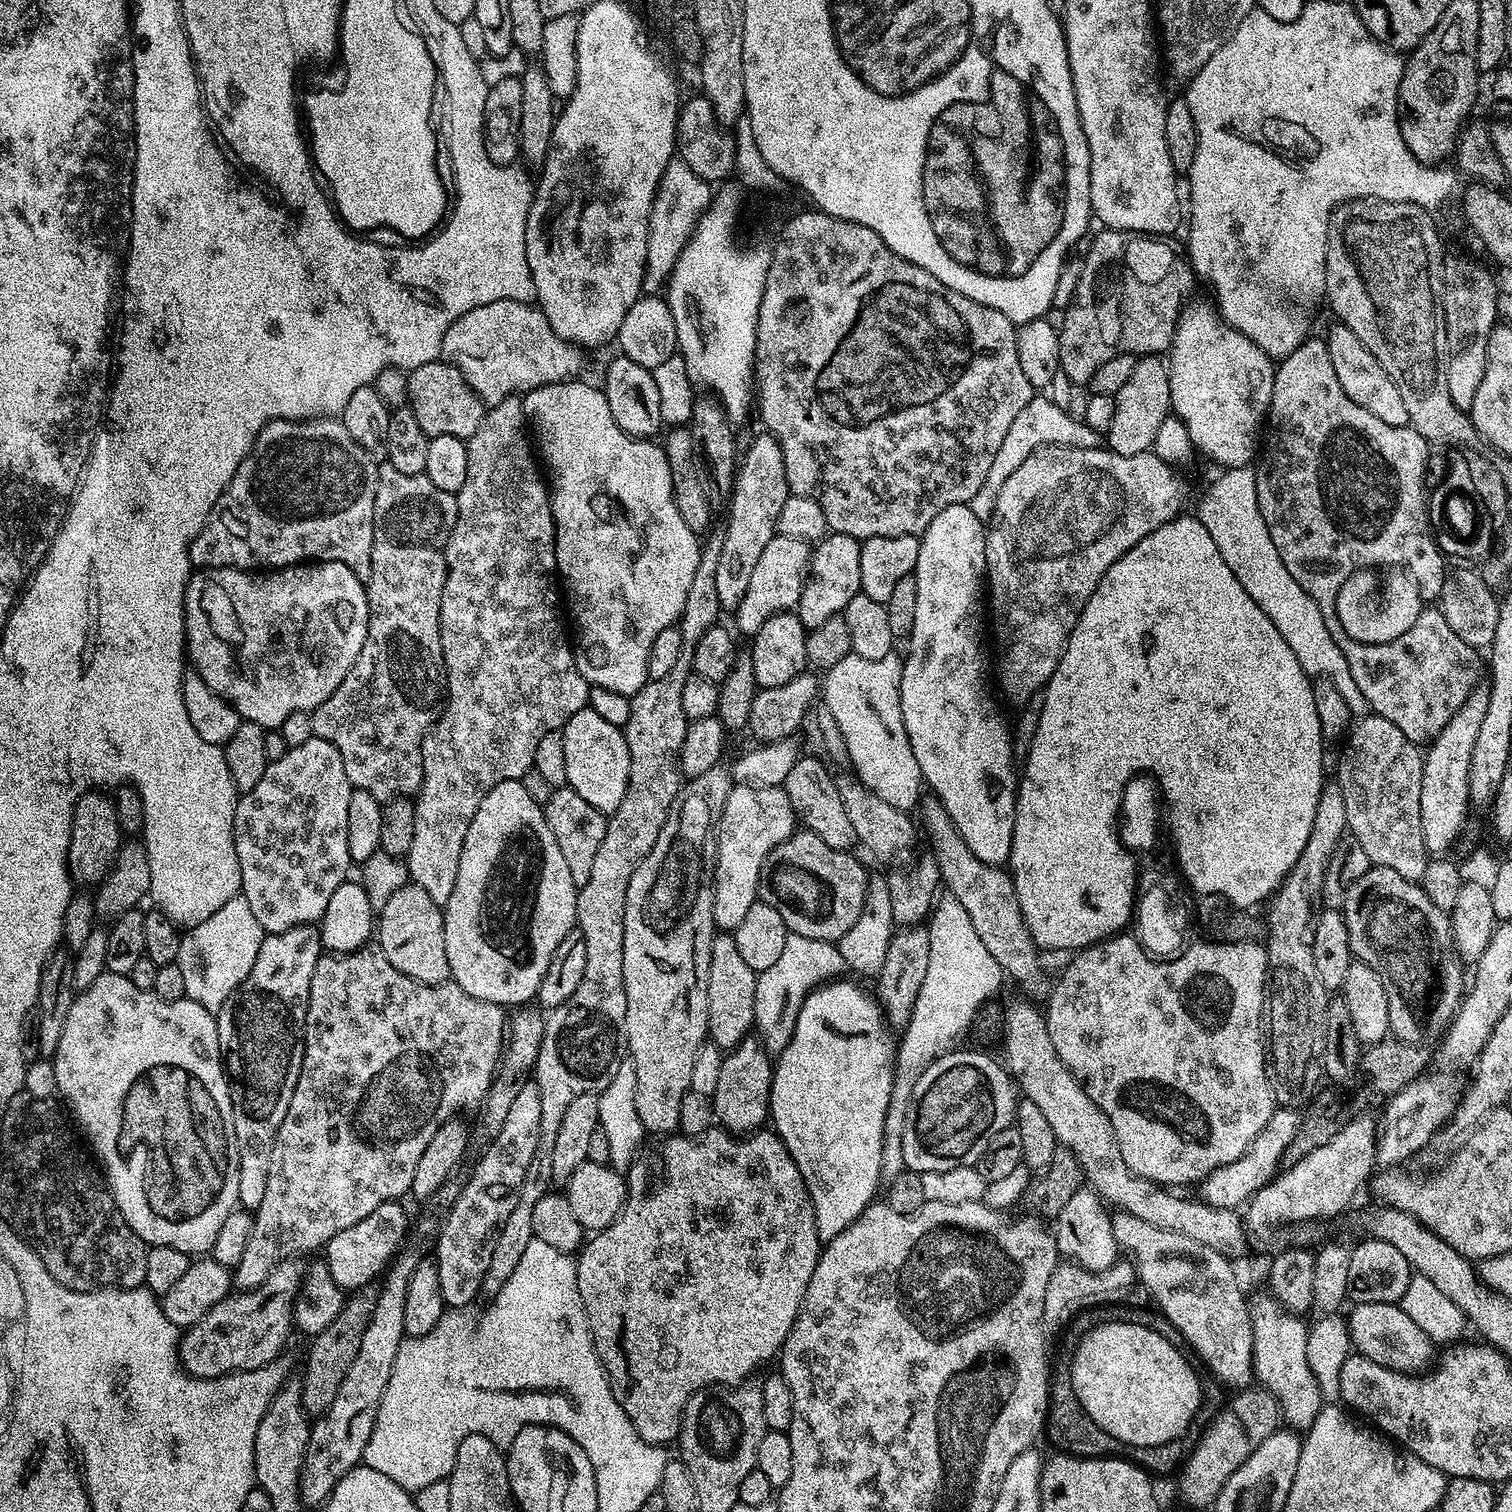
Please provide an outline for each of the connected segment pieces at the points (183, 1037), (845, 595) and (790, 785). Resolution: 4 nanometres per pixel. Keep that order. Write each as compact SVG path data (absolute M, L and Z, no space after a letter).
M106 970L92 986L73 995L70 1015L62 1029L62 1042L58 1042L58 1050L52 1065L58 1078L57 1093L61 1097L64 1095L64 1100L72 1107L81 1130L88 1135L97 1158L104 1163L102 1172L106 1177L108 1189L112 1192L114 1202L124 1220L134 1230L134 1234L142 1237L144 1243L149 1246L170 1246L174 1250L182 1250L189 1254L211 1253L214 1238L218 1238L218 1230L222 1230L222 1222L226 1222L226 1218L230 1218L230 1214L238 1208L238 1142L234 1138L232 1089L220 1051L215 1015L207 1012L198 1002L187 998L163 1000L153 991L138 990L131 976L114 974Z
M832 532L812 548L812 562L808 566L808 577L804 579L804 589L795 606L795 614L805 629L822 626L826 618L841 615L850 598L861 595L860 579L861 541L841 532Z
M804 754L796 761L790 774L786 775L782 787L784 793L790 798L799 823L807 831L818 834L818 838L822 838L826 846L839 852L847 852L855 849L858 843L853 823L850 822L849 815L846 814L846 809L839 798L836 779L835 775L828 773L828 768L822 761Z

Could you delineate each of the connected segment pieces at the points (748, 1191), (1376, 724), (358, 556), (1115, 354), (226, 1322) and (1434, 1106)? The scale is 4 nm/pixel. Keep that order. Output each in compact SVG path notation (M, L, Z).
M713 1126L713 1127L711 1127L711 1128L709 1128L709 1129L708 1129L708 1131L706 1131L706 1132L704 1132L704 1133L703 1133L703 1134L702 1134L702 1135L700 1135L700 1136L697 1136L697 1137L695 1137L695 1138L693 1138L693 1137L691 1137L691 1136L685 1136L685 1135L683 1135L683 1134L672 1134L672 1135L669 1135L669 1136L668 1136L668 1137L667 1137L667 1139L665 1139L665 1140L668 1140L668 1141L666 1141L666 1142L665 1142L665 1144L660 1144L660 1145L658 1145L658 1146L657 1146L657 1148L656 1148L656 1152L652 1152L652 1153L650 1153L650 1154L649 1154L649 1156L644 1156L644 1155L641 1155L641 1156L640 1156L640 1157L639 1157L639 1158L636 1158L636 1159L640 1159L640 1158L641 1158L641 1160L636 1160L636 1161L634 1161L634 1162L633 1162L633 1164L632 1164L632 1165L630 1165L630 1166L629 1166L629 1168L628 1168L628 1172L627 1172L627 1171L626 1171L626 1183L627 1183L627 1185L628 1185L628 1193L627 1193L627 1194L626 1194L626 1198L625 1198L625 1199L624 1199L624 1205L623 1205L623 1206L622 1206L622 1210L621 1210L621 1211L620 1211L620 1213L619 1213L619 1214L618 1214L618 1218L617 1218L617 1219L616 1219L616 1220L615 1220L615 1222L614 1222L614 1223L613 1223L613 1224L611 1224L611 1225L610 1225L610 1226L606 1226L606 1227L605 1227L605 1228L604 1228L604 1229L603 1229L603 1230L602 1230L602 1231L600 1231L600 1232L597 1232L597 1233L595 1233L595 1235L593 1235L593 1236L592 1236L592 1237L591 1237L591 1239L589 1239L589 1240L588 1240L588 1241L587 1241L587 1243L585 1243L585 1244L584 1244L584 1245L583 1245L583 1247L581 1247L581 1248L580 1248L580 1249L579 1249L579 1252L578 1252L578 1255L577 1255L577 1256L576 1256L576 1257L575 1257L575 1261L576 1261L576 1277L577 1277L577 1278L578 1278L578 1294L579 1294L579 1295L580 1295L580 1297L581 1297L581 1298L582 1298L582 1306L583 1306L583 1307L584 1307L584 1309L585 1309L585 1310L586 1310L586 1314L587 1314L587 1315L588 1315L588 1329L589 1329L589 1330L590 1330L590 1334L591 1334L591 1335L592 1335L592 1344L593 1344L593 1345L594 1345L594 1347L596 1347L596 1353L597 1353L597 1354L598 1354L598 1358L599 1358L599 1359L600 1359L600 1365L602 1365L602 1366L603 1366L603 1367L604 1367L604 1372L605 1372L605 1373L606 1373L606 1374L607 1374L607 1375L608 1375L608 1385L609 1385L609 1386L610 1386L610 1390L611 1390L611 1391L612 1391L612 1393L613 1393L613 1394L614 1394L614 1398L615 1398L615 1399L616 1399L616 1401L617 1401L617 1402L618 1402L618 1406L622 1406L622 1410L626 1410L626 1414L627 1414L627 1415L628 1415L628 1417L629 1417L629 1418L630 1418L630 1422L631 1422L631 1423L632 1423L632 1425L634 1425L634 1427L635 1427L635 1428L636 1428L636 1429L637 1429L637 1430L638 1430L638 1434L639 1434L639 1435L640 1435L640 1437L641 1437L641 1438L642 1438L642 1439L643 1439L643 1440L645 1440L645 1441L646 1441L646 1442L647 1442L647 1443L648 1443L648 1444L659 1444L659 1445L661 1445L661 1446L668 1446L668 1443L670 1443L670 1442L671 1442L671 1440L672 1440L672 1443L673 1443L673 1441L675 1441L675 1440L676 1440L676 1439L677 1439L677 1437L679 1437L679 1434L680 1434L680 1418L681 1418L681 1416L683 1416L683 1414L684 1414L684 1407L685 1407L685 1406L686 1406L686 1402L687 1402L687 1401L688 1401L688 1400L689 1400L689 1399L690 1399L690 1398L691 1398L691 1397L692 1397L692 1395L693 1395L693 1394L694 1394L694 1393L696 1393L696 1392L698 1392L698 1391L701 1391L701 1390L703 1390L703 1389L705 1389L705 1388L710 1388L710 1387L713 1387L713 1386L735 1386L735 1385L737 1385L737 1384L743 1384L743 1383L745 1383L745 1381L747 1381L747 1380L748 1380L748 1379L749 1379L749 1377L751 1377L751 1376L748 1376L748 1375L750 1375L750 1374L751 1374L751 1372L756 1372L756 1371L758 1371L758 1370L759 1370L759 1368L760 1368L760 1367L762 1367L762 1366L763 1366L763 1364L764 1364L764 1363L766 1363L766 1362L767 1362L767 1360L768 1360L768 1359L770 1359L770 1358L771 1358L771 1356L772 1356L772 1359L773 1359L773 1357L775 1357L775 1356L776 1356L776 1355L777 1355L777 1353L779 1353L779 1350L780 1350L780 1348L781 1348L781 1346L782 1346L782 1345L784 1345L784 1340L785 1340L785 1338L786 1338L786 1337L788 1337L788 1335L789 1335L789 1334L790 1334L790 1330L791 1330L791 1329L792 1329L792 1327L793 1327L793 1326L794 1326L794 1322L795 1322L795 1321L796 1321L796 1315L798 1315L798 1313L800 1313L800 1307L801 1307L801 1306L802 1306L802 1302L803 1302L803 1301L804 1301L804 1295L805 1295L805 1294L806 1294L806 1286L810 1286L810 1278L814 1278L814 1266L818 1266L818 1258L819 1258L819 1257L820 1257L820 1253L821 1253L821 1251L822 1251L822 1241L821 1241L821 1239L820 1239L820 1235L819 1235L819 1234L818 1234L818 1230L817 1230L817 1229L816 1229L816 1223L815 1223L815 1222L814 1222L814 1206L813 1206L813 1205L812 1205L812 1196L811 1196L811 1194L809 1194L809 1192L808 1192L808 1186L807 1186L807 1184L805 1184L805 1183L804 1183L804 1179L803 1179L803 1178L802 1178L802 1174L801 1174L801 1173L800 1173L800 1171L799 1171L799 1170L798 1170L798 1166L797 1166L797 1165L796 1165L796 1163L795 1163L795 1162L794 1162L794 1158L790 1158L790 1154L789 1154L789 1153L788 1153L788 1151L787 1151L787 1150L786 1150L786 1146L785 1146L785 1145L784 1145L784 1144L783 1144L783 1142L781 1142L781 1140L780 1140L780 1138L779 1138L779 1136L777 1136L777 1135L776 1135L776 1133L775 1133L775 1131L772 1131L772 1130L757 1130L757 1131L755 1131L755 1132L753 1132L753 1133L751 1133L751 1134L744 1134L744 1135L741 1135L741 1136L740 1136L740 1137L739 1137L739 1138L737 1138L737 1137L736 1137L736 1136L735 1136L735 1135L733 1135L733 1133L731 1133L731 1132L729 1132L729 1131L727 1131L727 1130L725 1130L725 1129L723 1129L723 1128L721 1128L721 1127L719 1127L719 1126Z
M1366 714L1351 727L1346 746L1338 760L1339 782L1345 799L1349 835L1361 843L1362 850L1375 867L1392 869L1407 880L1419 881L1428 865L1430 854L1421 832L1421 780L1424 769L1419 745L1406 738L1394 722L1380 715Z
M317 418L314 420L269 420L254 446L246 454L246 458L238 466L234 478L228 483L223 494L212 507L208 522L201 532L192 540L188 547L188 558L191 567L196 570L206 568L242 568L245 570L275 570L287 568L293 564L305 562L319 562L333 560L342 562L342 566L350 566L359 580L367 581L370 578L370 562L372 561L372 539L374 538L374 498L378 490L378 474L380 469L374 459L354 438L350 438L350 430L346 430L343 419Z
M1104 228L1102 232L1093 235L1090 241L1092 245L1089 246L1088 253L1083 253L1082 256L1084 265L1076 292L1063 313L1064 321L1059 321L1058 324L1060 372L1070 383L1084 386L1091 385L1094 374L1098 374L1098 370L1102 370L1110 358L1118 358L1122 354L1139 358L1167 353L1172 347L1180 311L1193 295L1194 282L1189 257L1183 251L1176 252L1174 245L1167 244L1167 239L1138 232L1119 232L1117 228Z
M293 1258L290 1260L283 1260L278 1267L272 1270L272 1273L266 1278L266 1282L262 1282L262 1286L257 1288L250 1288L247 1290L237 1291L235 1294L229 1294L228 1297L222 1302L215 1304L200 1321L193 1324L191 1328L187 1329L186 1334L180 1337L180 1366L188 1373L189 1376L198 1380L213 1380L215 1376L223 1376L233 1372L249 1372L255 1368L264 1368L267 1364L272 1363L281 1355L280 1351L284 1348L284 1343L288 1340L288 1335L294 1332L294 1321L292 1319L292 1311L296 1305L296 1295L300 1293L300 1283L304 1280L304 1270L306 1264L303 1259Z
M1421 1074L1415 1080L1411 1080L1405 1088L1393 1092L1387 1097L1384 1108L1384 1117L1378 1120L1378 1135L1376 1137L1376 1161L1380 1166L1398 1166L1402 1164L1402 1160L1408 1160L1415 1152L1420 1152L1429 1147L1432 1143L1432 1135L1439 1128L1447 1124L1448 1119L1452 1117L1453 1110L1456 1109L1458 1103L1457 1093L1452 1093L1452 1088L1444 1080L1438 1077L1428 1077L1428 1074Z

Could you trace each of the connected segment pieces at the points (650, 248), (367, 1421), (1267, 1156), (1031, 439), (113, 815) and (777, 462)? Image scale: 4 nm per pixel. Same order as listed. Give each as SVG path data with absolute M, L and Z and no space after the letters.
M674 158L666 166L650 214L644 267L643 291L645 293L659 293L667 285L668 278L672 275L686 242L694 234L700 215L712 204L714 199L712 188L713 185L709 181L698 178L698 174L694 174L694 170L690 170L690 166L686 166L684 160Z
M404 1250L393 1259L383 1277L384 1282L379 1283L380 1293L374 1306L374 1314L370 1314L366 1334L362 1334L358 1354L354 1362L350 1362L346 1378L342 1378L338 1395L334 1402L330 1402L324 1415L311 1425L300 1478L300 1500L309 1509L319 1509L324 1499L334 1490L334 1486L338 1486L340 1479L364 1459L382 1394L390 1382L390 1370L394 1370L394 1358L398 1358L400 1343L406 1339L406 1290L410 1290L410 1278L414 1278L414 1270L421 1258L421 1253Z
M1292 1106L1277 1107L1273 1111L1270 1122L1266 1122L1266 1126L1262 1126L1262 1130L1258 1130L1258 1138L1254 1138L1254 1142L1250 1142L1250 1146L1242 1154L1242 1158L1214 1170L1206 1179L1199 1181L1199 1199L1215 1208L1243 1209L1255 1192L1262 1190L1262 1186L1266 1186L1276 1178L1284 1159L1286 1146L1290 1146L1294 1134L1298 1134L1302 1116L1299 1111L1297 1113L1296 1111L1297 1109Z
M1035 395L1030 402L1022 408L1021 413L1014 418L1009 427L1009 432L1005 435L1001 447L994 454L993 465L989 467L989 473L982 482L982 487L971 499L969 508L974 512L974 516L982 521L988 521L992 517L994 502L997 501L998 490L1002 488L1002 483L1014 474L1014 470L1022 466L1022 462L1030 454L1041 447L1058 444L1065 448L1074 449L1105 449L1107 447L1107 435L1096 431L1088 424L1072 418L1066 411L1062 410L1056 403L1044 395Z
M89 790L78 798L72 815L70 826L70 846L68 847L67 875L76 884L92 884L96 886L107 876L112 869L112 863L120 852L122 833L116 802L111 795L104 790Z
M764 430L761 433L761 436L753 438L752 445L745 452L743 449L742 455L739 457L736 478L732 481L732 493L726 504L728 525L722 529L724 541L722 542L722 554L718 554L717 575L718 602L721 609L724 610L734 610L738 606L738 602L742 602L742 594L746 594L746 586L750 582L758 557L761 556L762 550L766 550L770 538L777 535L778 514L782 511L786 498L790 495L786 482L786 468L782 462L782 450L776 439L772 437L771 432Z

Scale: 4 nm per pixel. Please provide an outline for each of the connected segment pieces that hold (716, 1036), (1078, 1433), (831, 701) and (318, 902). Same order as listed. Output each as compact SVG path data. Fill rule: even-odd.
M717 931L710 942L710 970L708 971L708 1035L707 1039L721 1050L731 1050L753 1031L754 990L758 973L746 966L738 950L735 935Z
M1053 1379L1050 1384L1048 1394L1048 1419L1046 1421L1046 1440L1056 1447L1055 1451L1069 1456L1083 1456L1085 1458L1112 1458L1120 1457L1131 1460L1139 1468L1143 1468L1149 1474L1155 1474L1157 1477L1168 1476L1177 1471L1183 1465L1189 1451L1189 1445L1184 1442L1173 1442L1170 1444L1159 1444L1158 1446L1134 1446L1106 1434L1082 1405L1076 1403L1076 1395L1070 1387L1069 1381Z
M895 651L886 654L886 658L862 658L851 652L846 658L842 658L842 662L837 662L833 668L823 673L822 704L830 710L830 714L834 714L834 722L838 724L848 751L847 763L852 764L851 771L856 779L882 798L887 805L911 813L919 805L926 785L922 770L914 758L914 750L910 750L906 726L902 722L900 683L903 669L904 661Z
M312 736L310 742L302 742L302 746L289 748L288 753L281 759L269 763L262 778L258 781L258 786L254 786L254 790L243 793L237 799L236 813L232 823L232 837L240 867L240 890L246 898L246 903L250 905L254 918L258 918L258 926L262 926L264 933L285 932L294 926L316 924L324 916L326 906L330 906L330 897L334 895L334 890L338 890L338 886L342 886L344 881L349 879L348 867L353 867L354 861L350 858L350 850L346 842L346 814L350 811L352 790L352 784L346 778L346 766L342 766L342 754L338 754L338 750L330 742Z

